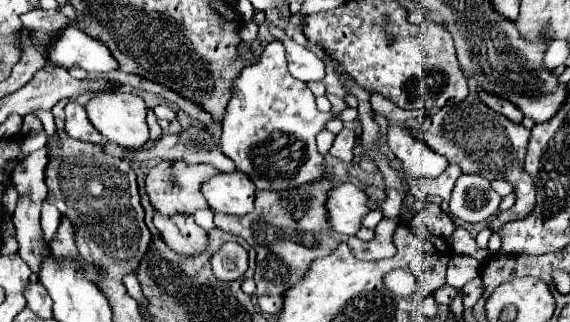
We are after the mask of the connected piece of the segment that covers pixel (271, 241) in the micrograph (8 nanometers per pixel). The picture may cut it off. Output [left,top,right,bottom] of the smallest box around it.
[215,176,397,296]

